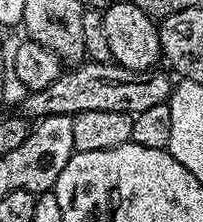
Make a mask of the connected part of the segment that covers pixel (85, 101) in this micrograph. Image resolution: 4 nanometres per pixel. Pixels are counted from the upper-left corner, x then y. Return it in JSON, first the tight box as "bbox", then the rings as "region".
{"bbox":[24,60,175,119],"region":[[[86,60],[84,64],[70,73],[69,70],[62,72],[60,79],[47,88],[30,92],[25,101],[24,116],[40,119],[56,113],[76,115],[83,111],[123,111],[136,115],[156,105],[166,104],[175,88],[174,82],[169,82],[158,71],[131,71],[109,61]]]}

